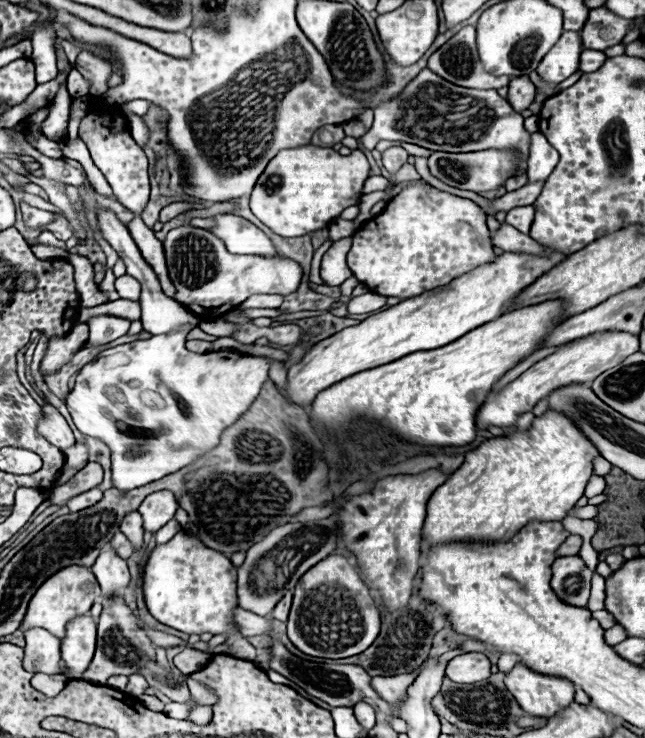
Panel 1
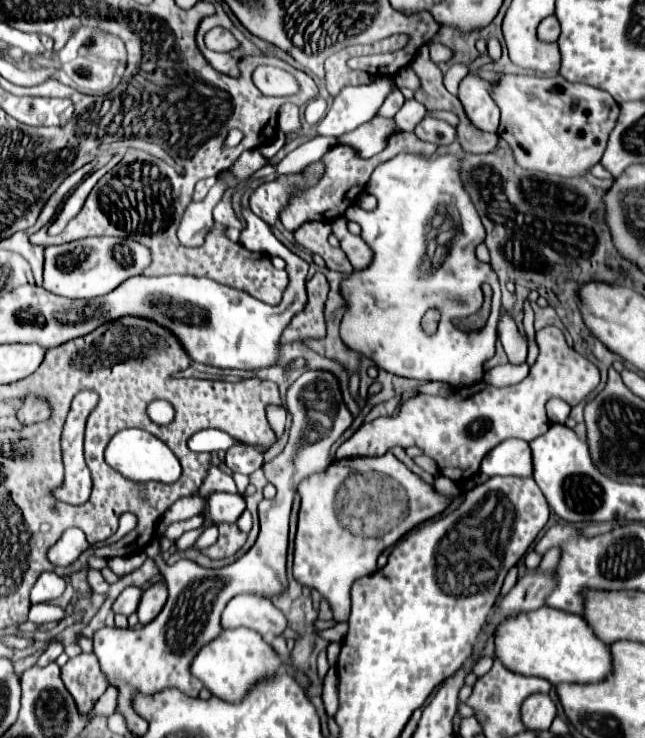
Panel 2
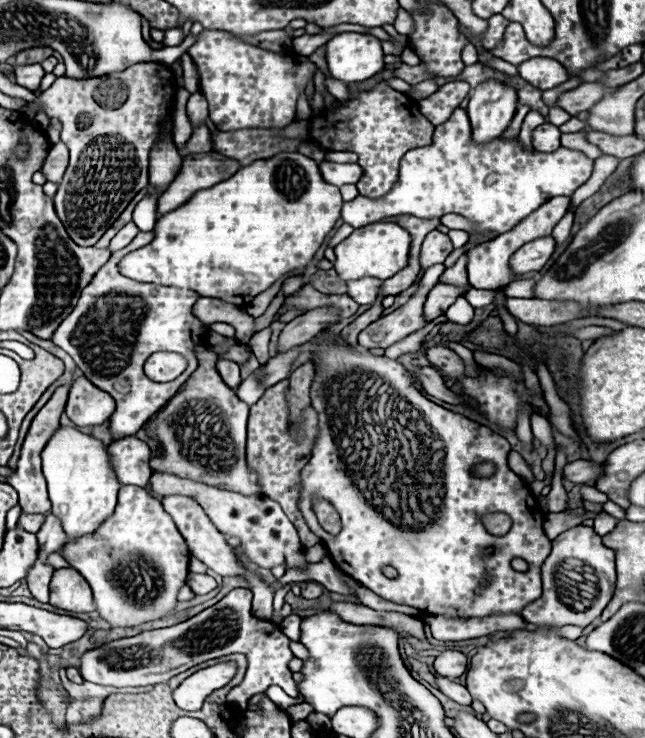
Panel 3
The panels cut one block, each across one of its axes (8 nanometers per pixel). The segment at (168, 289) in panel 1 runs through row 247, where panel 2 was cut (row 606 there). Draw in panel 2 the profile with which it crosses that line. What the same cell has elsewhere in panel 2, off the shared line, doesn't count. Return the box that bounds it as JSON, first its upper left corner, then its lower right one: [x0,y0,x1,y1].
[137,582,168,623]

